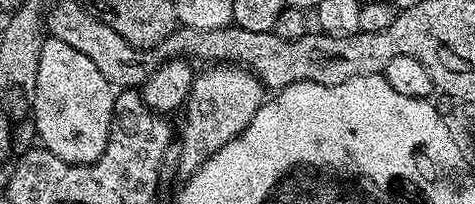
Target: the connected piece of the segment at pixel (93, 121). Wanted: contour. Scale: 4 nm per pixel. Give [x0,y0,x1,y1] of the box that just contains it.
[31,40,114,164]

